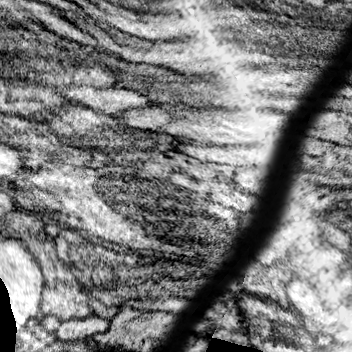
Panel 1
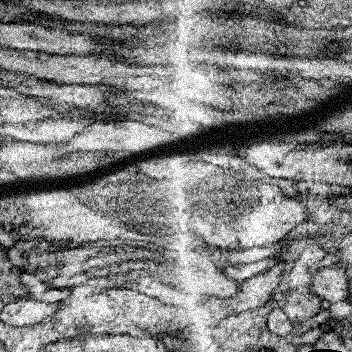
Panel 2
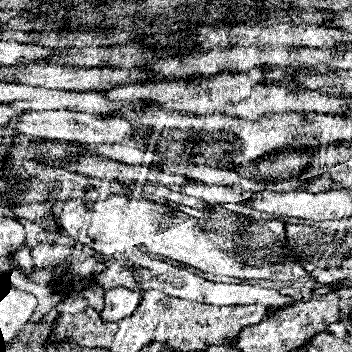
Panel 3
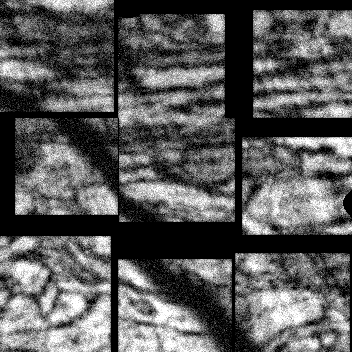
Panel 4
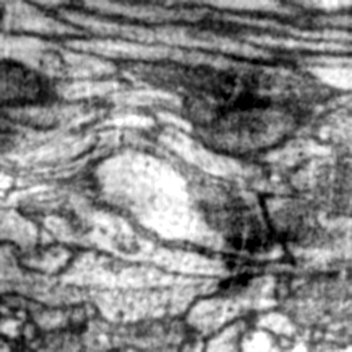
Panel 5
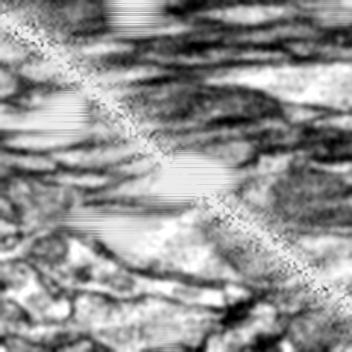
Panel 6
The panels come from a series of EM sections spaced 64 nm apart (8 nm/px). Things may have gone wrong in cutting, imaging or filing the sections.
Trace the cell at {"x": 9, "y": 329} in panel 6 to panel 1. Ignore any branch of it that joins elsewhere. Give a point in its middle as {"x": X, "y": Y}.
{"x": 143, "y": 333}

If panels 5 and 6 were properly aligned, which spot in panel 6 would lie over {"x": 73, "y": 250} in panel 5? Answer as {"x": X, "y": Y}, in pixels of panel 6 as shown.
{"x": 77, "y": 294}

